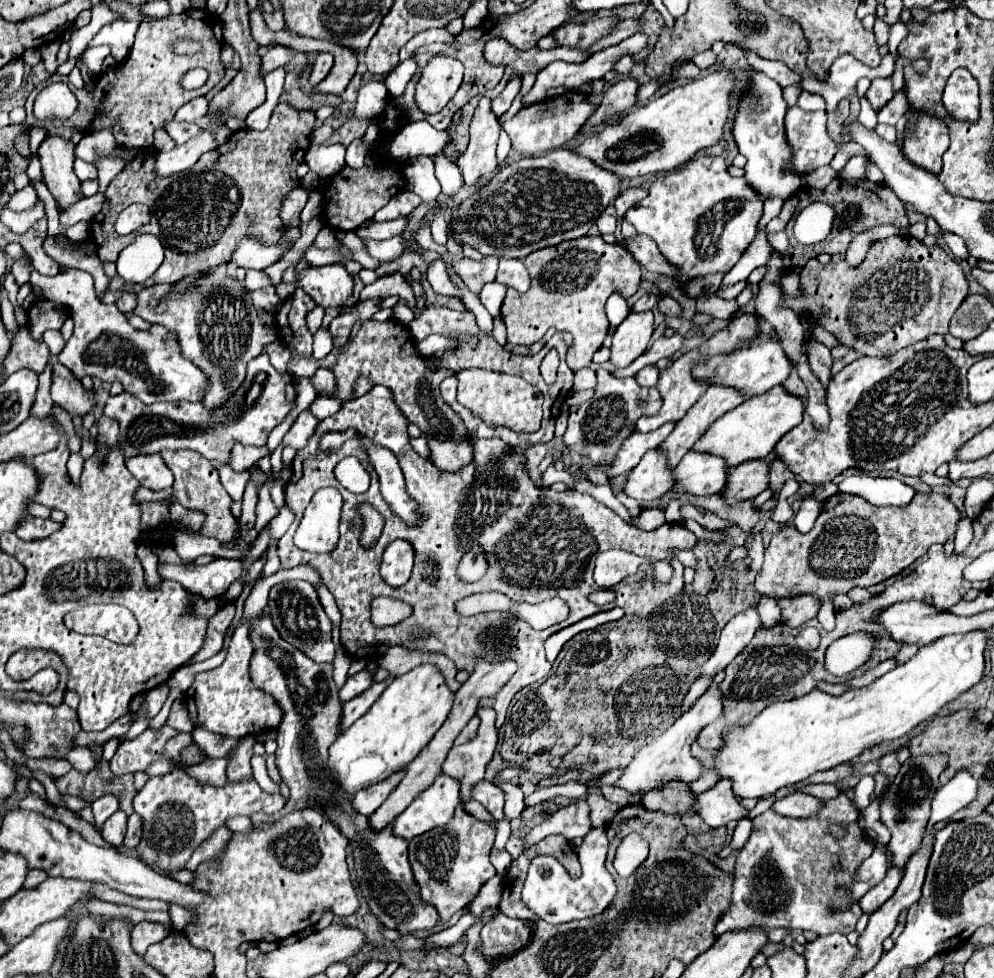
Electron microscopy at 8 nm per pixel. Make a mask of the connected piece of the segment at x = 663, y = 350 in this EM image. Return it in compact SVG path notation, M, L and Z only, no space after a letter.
M673 335L671 339L657 339L649 351L645 351L641 357L637 357L626 368L616 369L612 374L615 377L634 377L639 369L643 369L645 365L655 365L659 359L671 357L681 345L683 345L681 335Z

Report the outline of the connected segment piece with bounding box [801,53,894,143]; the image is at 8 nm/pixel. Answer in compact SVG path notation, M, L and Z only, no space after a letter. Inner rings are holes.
M845 53L845 55L839 55L839 57L833 61L827 83L818 82L818 80L813 78L805 78L802 79L801 85L806 91L823 95L823 99L825 99L829 105L835 103L835 107L837 107L837 101L849 99L850 114L845 120L841 131L843 142L848 143L851 141L851 136L845 125L848 125L851 121L856 121L860 112L859 97L857 97L857 93L855 93L857 81L859 81L861 77L869 77L869 79L889 77L893 72L894 59L890 53L887 53L882 58L882 62L877 68L867 67L867 65L863 65L861 61L857 61L855 57L851 57L849 53Z

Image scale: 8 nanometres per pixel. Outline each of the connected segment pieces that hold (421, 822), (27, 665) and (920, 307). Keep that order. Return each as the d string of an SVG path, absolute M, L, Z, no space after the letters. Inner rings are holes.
M441 773L435 783L419 793L415 801L395 819L393 833L409 841L435 827L445 827L459 805L459 791L459 779Z
M19 649L17 653L11 655L5 670L13 680L21 681L29 679L29 677L45 669L45 667L53 667L61 675L61 695L47 695L47 697L43 697L45 703L55 707L55 705L63 703L65 685L67 685L67 678L69 677L67 665L63 663L55 651L49 651L49 649Z
M889 237L885 241L877 241L867 251L867 257L859 267L851 267L845 261L823 265L817 259L811 259L801 269L801 285L805 289L805 297L793 299L785 295L783 299L787 305L791 305L797 313L801 309L809 309L811 315L815 315L815 321L833 333L839 343L871 357L887 357L905 345L927 339L933 333L949 333L949 321L969 293L969 281L959 263L941 247L927 249L913 237Z

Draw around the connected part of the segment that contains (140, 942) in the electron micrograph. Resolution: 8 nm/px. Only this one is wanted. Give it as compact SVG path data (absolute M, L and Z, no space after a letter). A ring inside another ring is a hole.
M143 921L143 923L137 923L135 929L131 931L131 945L133 945L133 951L143 957L147 947L155 941L161 941L169 935L169 929L161 923L149 923L149 921Z

